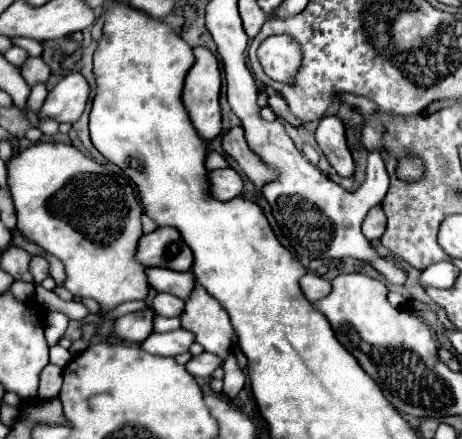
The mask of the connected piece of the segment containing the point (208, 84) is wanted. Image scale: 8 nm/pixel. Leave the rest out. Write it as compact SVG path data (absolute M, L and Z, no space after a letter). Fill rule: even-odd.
M194 48L196 62L186 76L184 106L206 140L222 134L220 114L220 72L216 56L208 48Z

